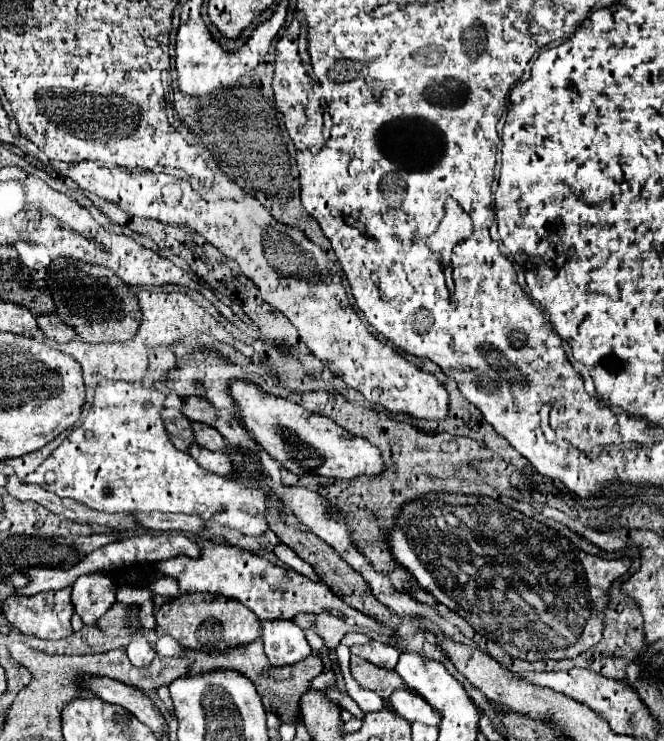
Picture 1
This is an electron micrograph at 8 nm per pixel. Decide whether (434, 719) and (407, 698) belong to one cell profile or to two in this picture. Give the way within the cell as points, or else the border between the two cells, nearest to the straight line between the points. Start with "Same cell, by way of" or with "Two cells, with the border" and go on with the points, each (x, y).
Same cell, by way of (417, 712)

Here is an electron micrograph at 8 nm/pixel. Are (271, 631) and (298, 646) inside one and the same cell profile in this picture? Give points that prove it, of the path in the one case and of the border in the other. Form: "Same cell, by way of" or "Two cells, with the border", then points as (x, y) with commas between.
Same cell, by way of (284, 632)

